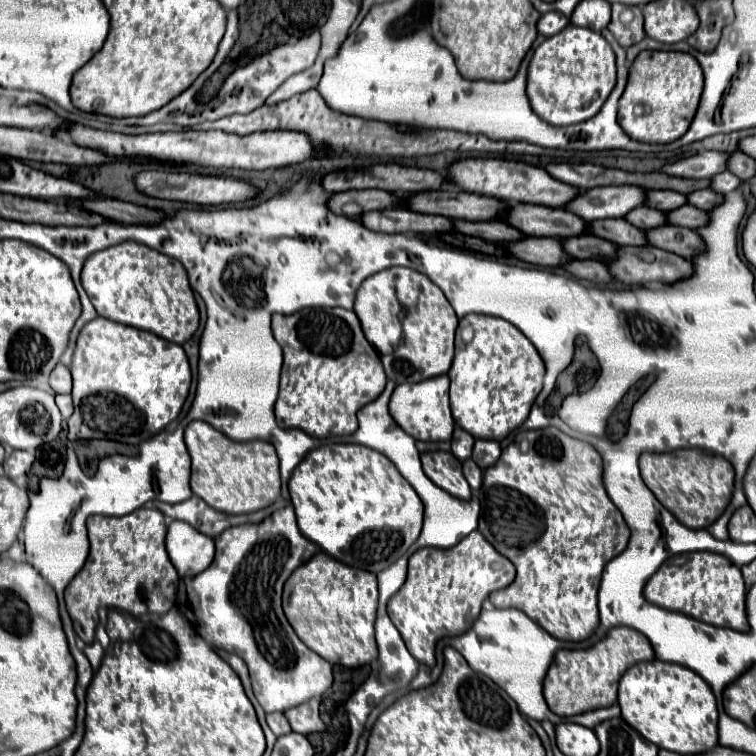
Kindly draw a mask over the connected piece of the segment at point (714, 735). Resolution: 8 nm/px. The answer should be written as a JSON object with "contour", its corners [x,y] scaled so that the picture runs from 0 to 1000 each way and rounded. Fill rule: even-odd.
{"contour":[[[852,874],[820,898],[817,933],[823,948],[860,983],[897,999],[934,996],[950,985],[950,930],[931,898],[902,880]]]}

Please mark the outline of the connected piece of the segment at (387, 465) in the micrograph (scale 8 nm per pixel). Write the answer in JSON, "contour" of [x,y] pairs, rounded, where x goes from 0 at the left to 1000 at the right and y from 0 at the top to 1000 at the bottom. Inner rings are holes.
{"contour":[[[439,586],[413,594],[389,620],[384,657],[394,697],[442,739],[500,758],[529,739],[558,702],[558,663],[505,599],[468,586]]]}

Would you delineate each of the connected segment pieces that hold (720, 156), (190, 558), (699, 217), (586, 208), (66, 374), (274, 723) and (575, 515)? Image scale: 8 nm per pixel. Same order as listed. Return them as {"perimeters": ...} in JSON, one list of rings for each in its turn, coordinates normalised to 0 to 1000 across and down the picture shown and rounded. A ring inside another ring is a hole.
{"perimeters":[[[[931,200],[923,205],[915,205],[910,210],[894,213],[889,218],[881,218],[876,226],[884,231],[899,231],[899,234],[921,234],[921,237],[931,237],[931,234],[944,234],[955,226],[960,226],[960,216],[963,216],[966,202],[955,202],[955,200]]],[[[243,689],[222,694],[220,726],[238,763],[257,763],[283,742],[283,713]]],[[[905,271],[905,276],[892,276],[889,282],[884,282],[884,287],[889,287],[886,295],[905,298],[905,300],[913,300],[913,303],[923,303],[937,292],[937,282],[915,274],[915,271]]],[[[844,245],[786,247],[778,253],[770,253],[759,266],[754,266],[749,276],[775,292],[828,287],[828,282],[854,269],[854,253],[857,250]]],[[[74,483],[74,488],[66,496],[66,512],[71,520],[93,520],[95,517],[95,496],[87,483]]],[[[354,943],[352,951],[354,951],[357,964],[365,970],[365,975],[381,972],[381,970],[386,967],[386,964],[384,964],[384,956],[381,956],[381,951],[378,951],[376,943]]],[[[722,565],[722,567],[712,567],[712,570],[688,570],[683,575],[683,581],[664,597],[661,607],[656,610],[656,615],[651,615],[646,623],[640,623],[638,655],[640,655],[640,660],[646,657],[646,671],[638,671],[632,702],[651,718],[651,724],[659,726],[659,731],[672,737],[683,750],[680,771],[667,776],[667,779],[661,779],[661,782],[648,784],[651,800],[659,803],[659,806],[680,803],[680,806],[693,808],[704,821],[709,821],[717,832],[722,832],[730,843],[735,843],[741,848],[772,848],[772,845],[778,845],[788,835],[788,829],[794,824],[791,790],[788,787],[791,787],[796,753],[807,739],[812,739],[817,731],[823,731],[823,726],[831,721],[831,713],[833,713],[833,700],[831,700],[823,679],[807,663],[807,657],[804,657],[804,652],[802,652],[799,642],[796,642],[796,604],[794,604],[794,599],[780,586],[757,581],[749,573],[743,573],[741,567],[735,567],[735,565]]]]}

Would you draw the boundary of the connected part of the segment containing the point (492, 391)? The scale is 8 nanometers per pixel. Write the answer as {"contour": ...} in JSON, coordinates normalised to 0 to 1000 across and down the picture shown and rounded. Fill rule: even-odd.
{"contour":[[[648,417],[614,419],[603,440],[603,472],[593,491],[595,536],[603,562],[630,581],[664,583],[677,567],[696,557],[717,515],[720,493],[720,478],[709,459],[672,425]],[[616,430],[627,435],[627,446],[619,454],[608,446]]]}

